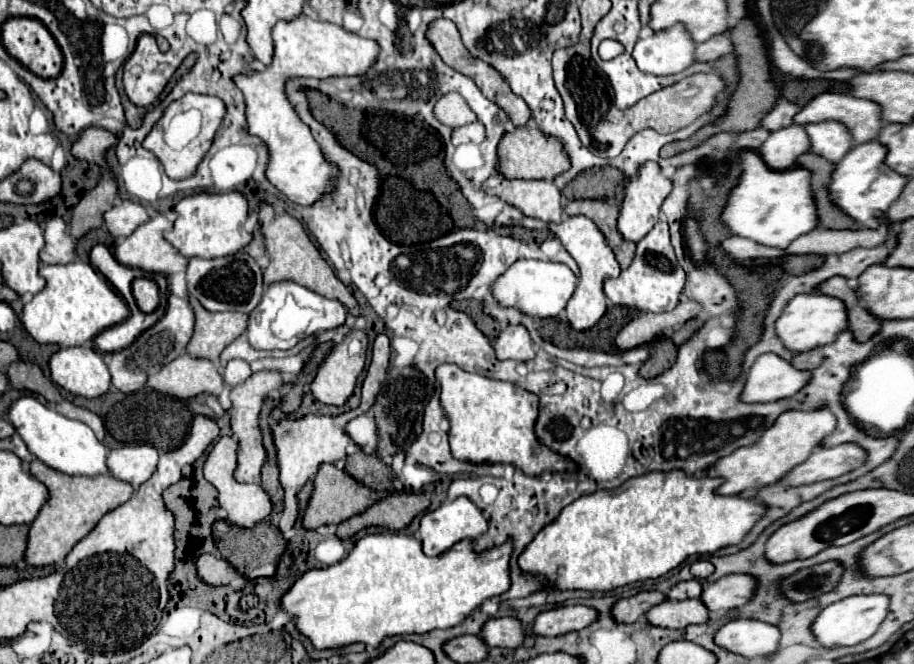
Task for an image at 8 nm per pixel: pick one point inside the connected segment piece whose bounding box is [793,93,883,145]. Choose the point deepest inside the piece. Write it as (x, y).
(863, 118)

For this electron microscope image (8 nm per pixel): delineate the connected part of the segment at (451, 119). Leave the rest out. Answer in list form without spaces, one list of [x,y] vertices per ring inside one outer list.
[[[459,93],[443,95],[433,107],[433,115],[437,121],[441,121],[443,125],[447,125],[451,129],[477,121],[475,113],[469,109],[469,105],[463,101],[463,97]]]

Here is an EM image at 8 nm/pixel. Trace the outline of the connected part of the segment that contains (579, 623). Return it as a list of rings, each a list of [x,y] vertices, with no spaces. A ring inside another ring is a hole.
[[[563,605],[549,611],[541,611],[531,623],[531,633],[543,635],[543,637],[557,637],[557,635],[585,629],[589,623],[595,621],[595,617],[597,613],[591,607]]]

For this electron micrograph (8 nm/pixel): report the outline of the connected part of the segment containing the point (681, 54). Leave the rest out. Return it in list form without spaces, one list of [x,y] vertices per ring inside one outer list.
[[[675,25],[637,41],[631,57],[643,73],[673,75],[695,61],[695,41],[681,25]]]

